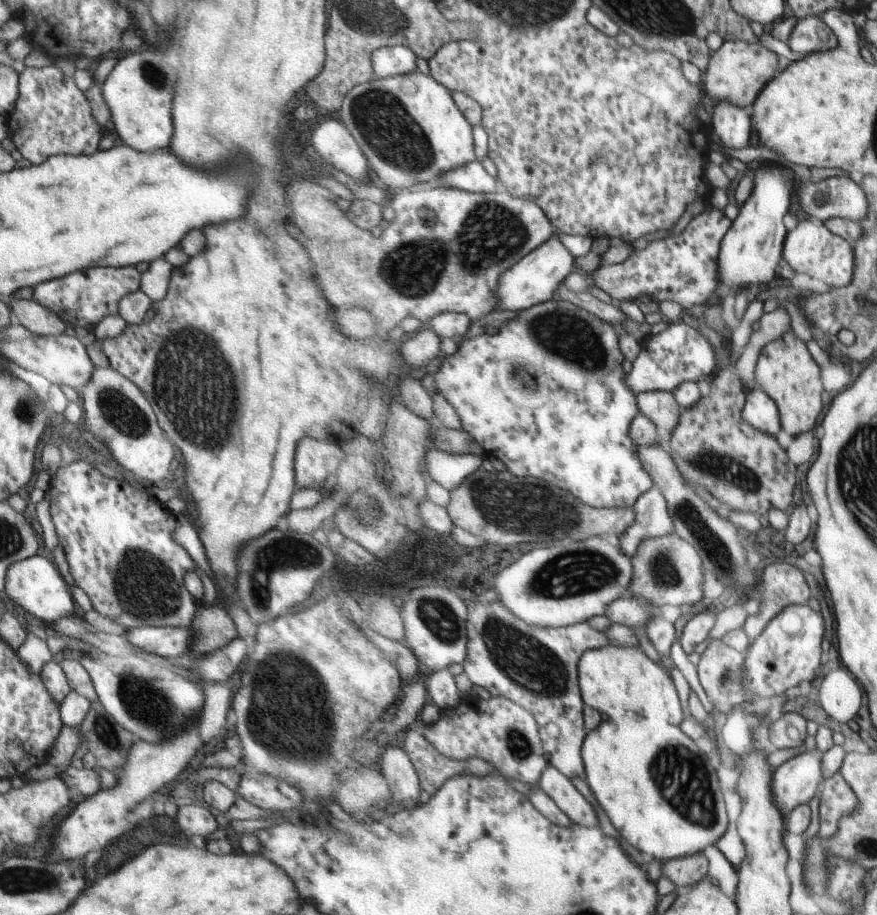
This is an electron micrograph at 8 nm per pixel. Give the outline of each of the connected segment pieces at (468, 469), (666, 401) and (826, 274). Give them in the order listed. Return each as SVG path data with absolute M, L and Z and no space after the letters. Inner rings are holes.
M433 447L426 454L430 477L450 492L481 470L483 460L484 457L472 454L452 455Z
M662 390L640 392L635 398L638 413L646 416L656 429L664 428L670 432L678 427L682 409L673 392Z
M802 220L794 230L787 234L784 240L783 257L794 272L820 279L828 286L841 288L853 282L854 246L842 236L836 236L834 232L830 232L824 224Z

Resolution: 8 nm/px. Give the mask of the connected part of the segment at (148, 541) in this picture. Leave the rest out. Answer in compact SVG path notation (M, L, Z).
M84 459L78 460L78 462L72 462L68 466L63 464L58 472L56 472L56 475L52 478L50 489L52 499L50 515L58 536L59 544L62 546L64 553L66 554L69 571L75 585L80 587L88 597L90 597L90 602L93 603L93 610L100 612L102 616L106 616L107 618L122 620L120 624L122 624L122 626L127 630L139 626L190 626L196 608L194 608L192 596L188 594L188 590L186 590L184 584L182 584L182 576L184 576L188 570L194 570L194 562L192 562L189 552L186 551L180 543L177 543L176 539L174 539L174 534L176 533L178 526L178 520L175 514L172 514L170 510L167 510L162 502L158 502L156 498L150 496L145 489L140 491L140 489L132 487L126 480L108 478L97 470L96 467L94 468L90 462L87 462Z

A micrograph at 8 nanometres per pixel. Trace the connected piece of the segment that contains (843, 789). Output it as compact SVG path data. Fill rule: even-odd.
M840 772L823 780L819 798L820 830L817 835L818 838L826 840L838 832L840 818L854 810L856 799L852 788L848 786Z

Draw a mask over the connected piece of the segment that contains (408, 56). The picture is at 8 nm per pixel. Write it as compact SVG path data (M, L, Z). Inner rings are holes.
M404 44L380 47L374 50L369 62L376 78L404 75L417 71L416 54Z

